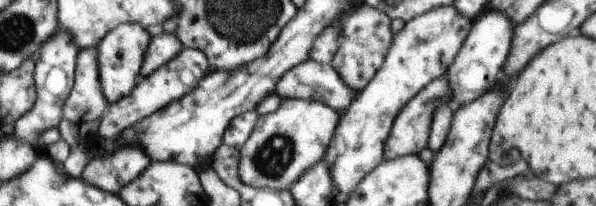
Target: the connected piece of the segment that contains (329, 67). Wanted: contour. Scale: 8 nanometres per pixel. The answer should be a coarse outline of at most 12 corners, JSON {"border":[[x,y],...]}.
{"border":[[311,58],[276,86],[281,99],[313,99],[340,116],[357,91],[331,63]]}

